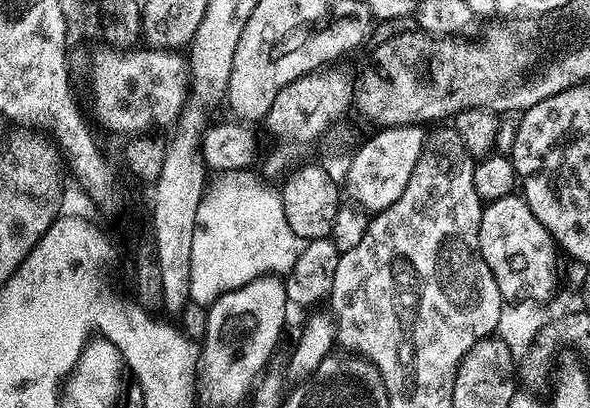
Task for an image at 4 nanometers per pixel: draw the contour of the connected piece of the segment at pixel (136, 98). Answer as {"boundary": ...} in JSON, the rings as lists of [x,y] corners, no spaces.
{"boundary":[[[107,47],[100,58],[90,64],[96,76],[88,76],[90,106],[95,125],[110,132],[132,136],[145,133],[150,126],[173,125],[187,99],[189,69],[183,55],[159,48],[130,51]]]}

